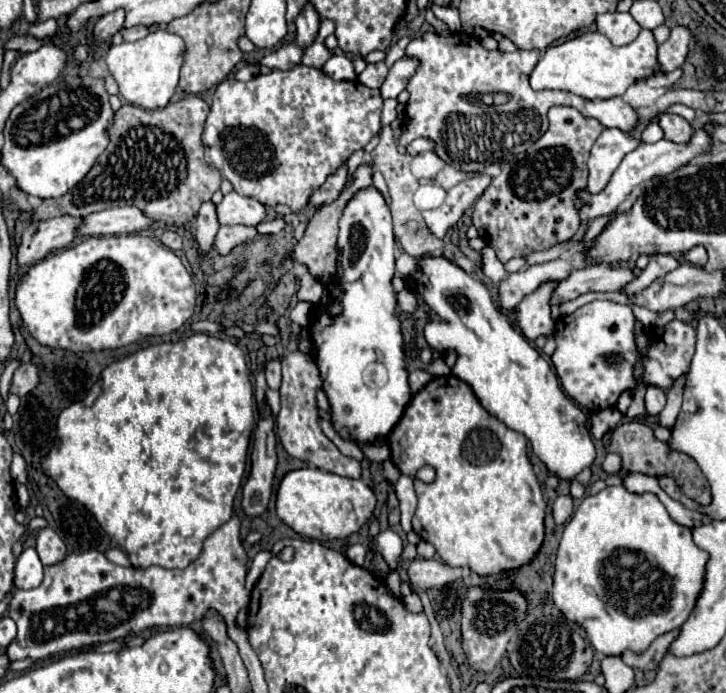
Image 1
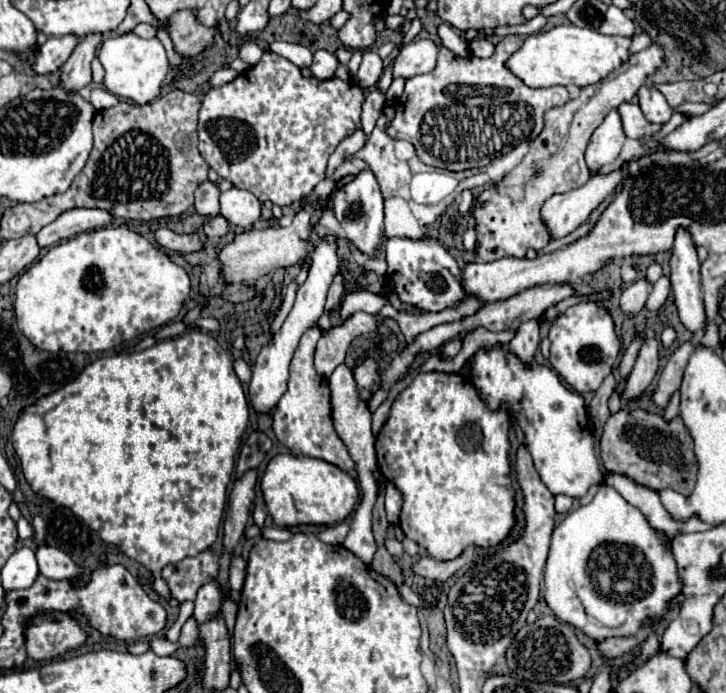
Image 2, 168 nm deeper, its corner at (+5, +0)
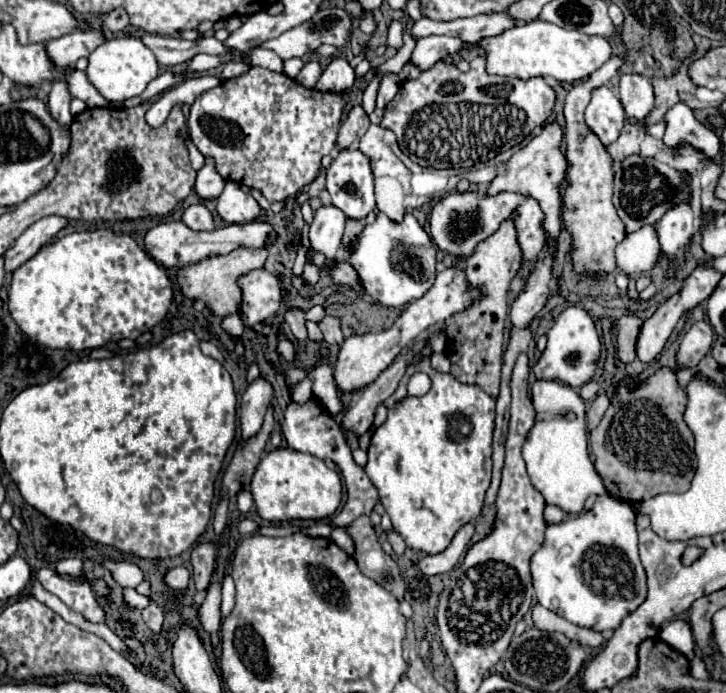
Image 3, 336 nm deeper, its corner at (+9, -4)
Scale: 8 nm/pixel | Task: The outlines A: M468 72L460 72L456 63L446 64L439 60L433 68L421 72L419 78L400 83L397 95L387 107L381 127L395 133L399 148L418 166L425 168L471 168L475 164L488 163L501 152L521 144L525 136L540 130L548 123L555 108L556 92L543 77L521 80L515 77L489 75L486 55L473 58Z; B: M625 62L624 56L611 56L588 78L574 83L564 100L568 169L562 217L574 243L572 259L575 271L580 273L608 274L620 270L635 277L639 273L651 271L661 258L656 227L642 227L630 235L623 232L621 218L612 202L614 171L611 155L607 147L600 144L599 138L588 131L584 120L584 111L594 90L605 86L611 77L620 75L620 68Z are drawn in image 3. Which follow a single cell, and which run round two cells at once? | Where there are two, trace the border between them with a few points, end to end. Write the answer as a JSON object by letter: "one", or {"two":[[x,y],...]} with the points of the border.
{"A":"one","B":{"two":[[626,235],[614,249],[615,263],[619,269]]}}

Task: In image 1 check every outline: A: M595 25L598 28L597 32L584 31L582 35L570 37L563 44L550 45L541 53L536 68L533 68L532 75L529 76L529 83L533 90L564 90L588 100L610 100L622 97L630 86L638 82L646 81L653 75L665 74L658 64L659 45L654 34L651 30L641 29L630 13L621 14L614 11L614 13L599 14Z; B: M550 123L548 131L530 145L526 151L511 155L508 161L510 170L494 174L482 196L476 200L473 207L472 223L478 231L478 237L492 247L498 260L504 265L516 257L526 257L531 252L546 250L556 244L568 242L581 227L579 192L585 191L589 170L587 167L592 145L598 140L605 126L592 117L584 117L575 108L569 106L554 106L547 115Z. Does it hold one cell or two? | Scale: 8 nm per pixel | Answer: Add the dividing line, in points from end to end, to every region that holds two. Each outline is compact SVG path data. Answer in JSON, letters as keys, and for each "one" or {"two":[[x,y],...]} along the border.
{"A":{"two":[[641,29],[634,39],[623,45],[616,45],[603,33],[597,32]]},"B":"one"}

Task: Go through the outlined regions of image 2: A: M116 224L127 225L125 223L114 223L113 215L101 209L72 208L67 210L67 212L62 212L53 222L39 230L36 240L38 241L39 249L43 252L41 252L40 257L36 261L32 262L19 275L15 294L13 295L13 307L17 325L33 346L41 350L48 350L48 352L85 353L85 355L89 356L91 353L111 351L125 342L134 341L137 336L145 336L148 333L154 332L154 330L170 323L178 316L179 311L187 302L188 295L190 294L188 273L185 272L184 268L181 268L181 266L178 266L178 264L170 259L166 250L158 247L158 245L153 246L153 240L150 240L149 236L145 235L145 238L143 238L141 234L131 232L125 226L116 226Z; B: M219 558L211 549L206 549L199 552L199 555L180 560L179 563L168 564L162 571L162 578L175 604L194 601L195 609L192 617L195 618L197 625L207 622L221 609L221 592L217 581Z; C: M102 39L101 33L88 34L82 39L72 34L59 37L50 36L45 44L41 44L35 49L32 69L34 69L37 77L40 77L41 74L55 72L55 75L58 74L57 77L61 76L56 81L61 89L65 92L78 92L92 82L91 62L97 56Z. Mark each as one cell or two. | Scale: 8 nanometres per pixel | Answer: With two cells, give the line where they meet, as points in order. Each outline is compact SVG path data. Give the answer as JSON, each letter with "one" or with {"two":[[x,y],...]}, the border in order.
{"A":{"two":[[114,223],[81,231],[69,239],[42,250]]},"B":{"two":[[216,581],[214,579],[207,581],[196,592],[194,601]]},"C":{"two":[[82,39],[60,66],[58,74]]}}

